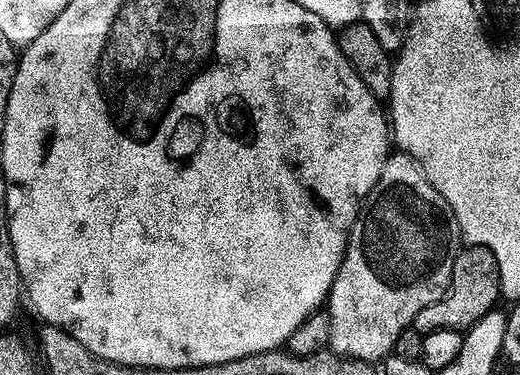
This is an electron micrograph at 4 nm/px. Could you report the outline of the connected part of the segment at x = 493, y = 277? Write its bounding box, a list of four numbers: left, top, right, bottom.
[413,246,500,335]

